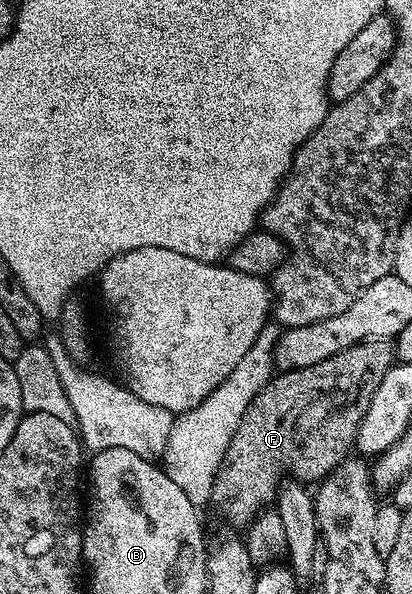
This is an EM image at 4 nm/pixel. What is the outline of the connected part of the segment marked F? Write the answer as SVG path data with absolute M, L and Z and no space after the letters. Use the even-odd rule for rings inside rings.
M382 338L380 340L361 340L355 346L351 346L347 350L343 350L339 354L335 354L331 358L327 358L323 362L315 362L315 366L307 366L306 368L295 368L292 370L282 371L280 374L274 375L268 384L261 387L253 396L250 405L247 406L246 412L241 415L241 420L234 431L233 437L230 440L230 445L227 446L226 456L222 460L221 468L217 475L213 478L213 492L211 504L218 508L235 527L244 529L246 526L252 524L256 519L258 513L268 509L270 505L276 501L278 491L283 484L283 477L281 478L281 464L289 464L289 468L294 472L292 474L298 481L308 482L307 480L314 480L320 482L350 455L351 449L357 442L357 427L361 425L363 414L367 414L371 398L375 394L375 390L379 382L383 380L387 374L387 370L392 368L395 363L395 348L388 339Z

